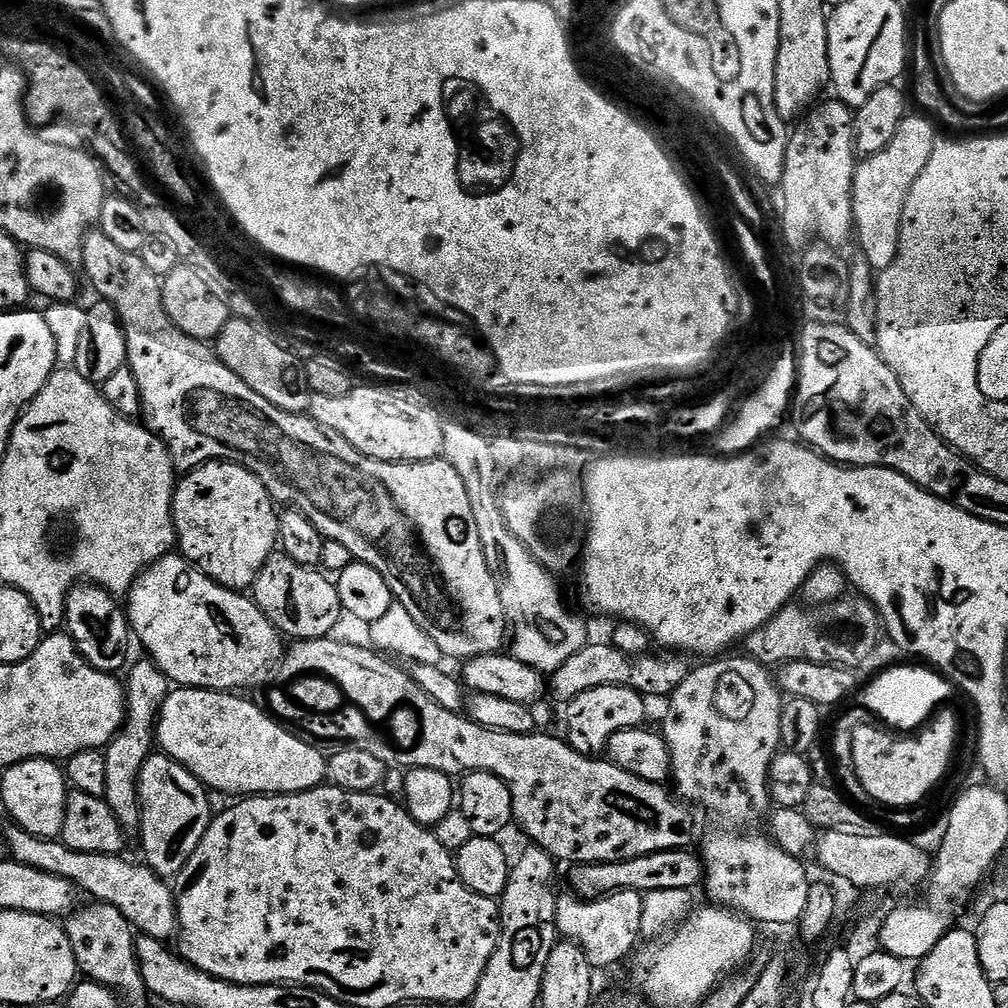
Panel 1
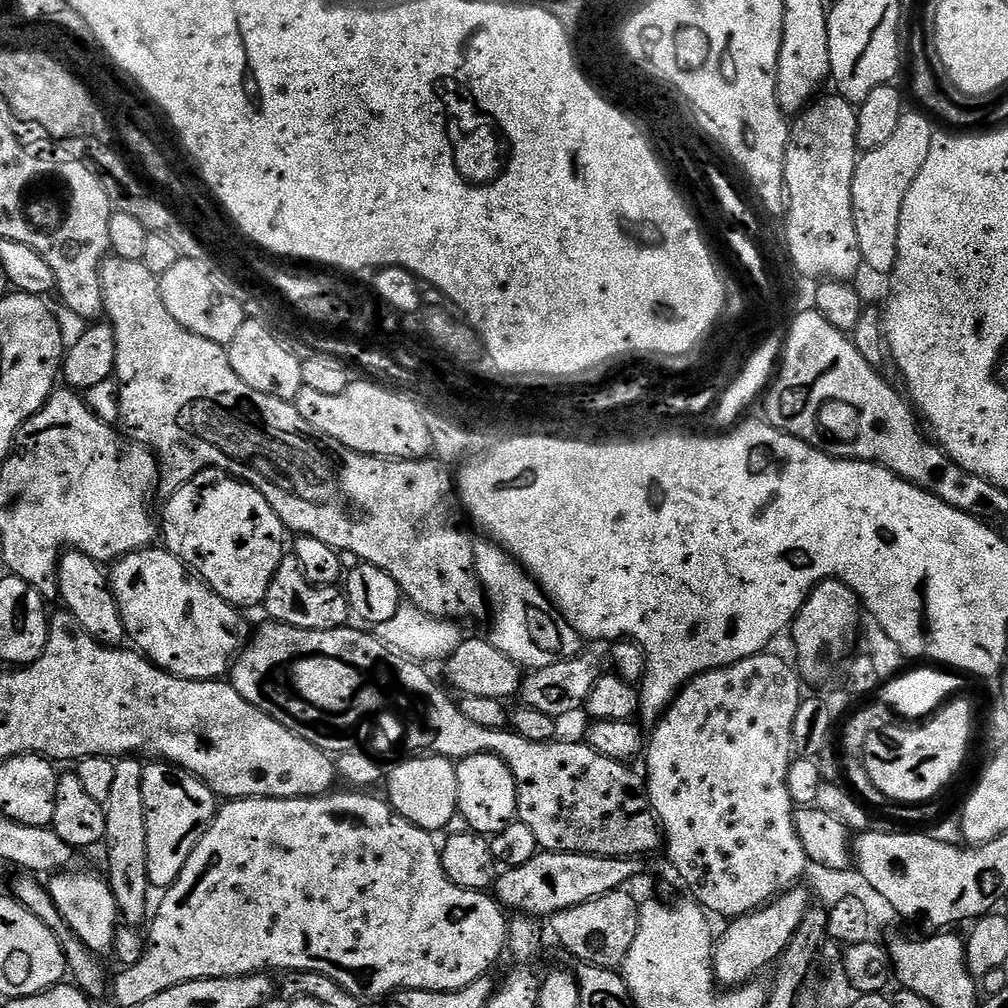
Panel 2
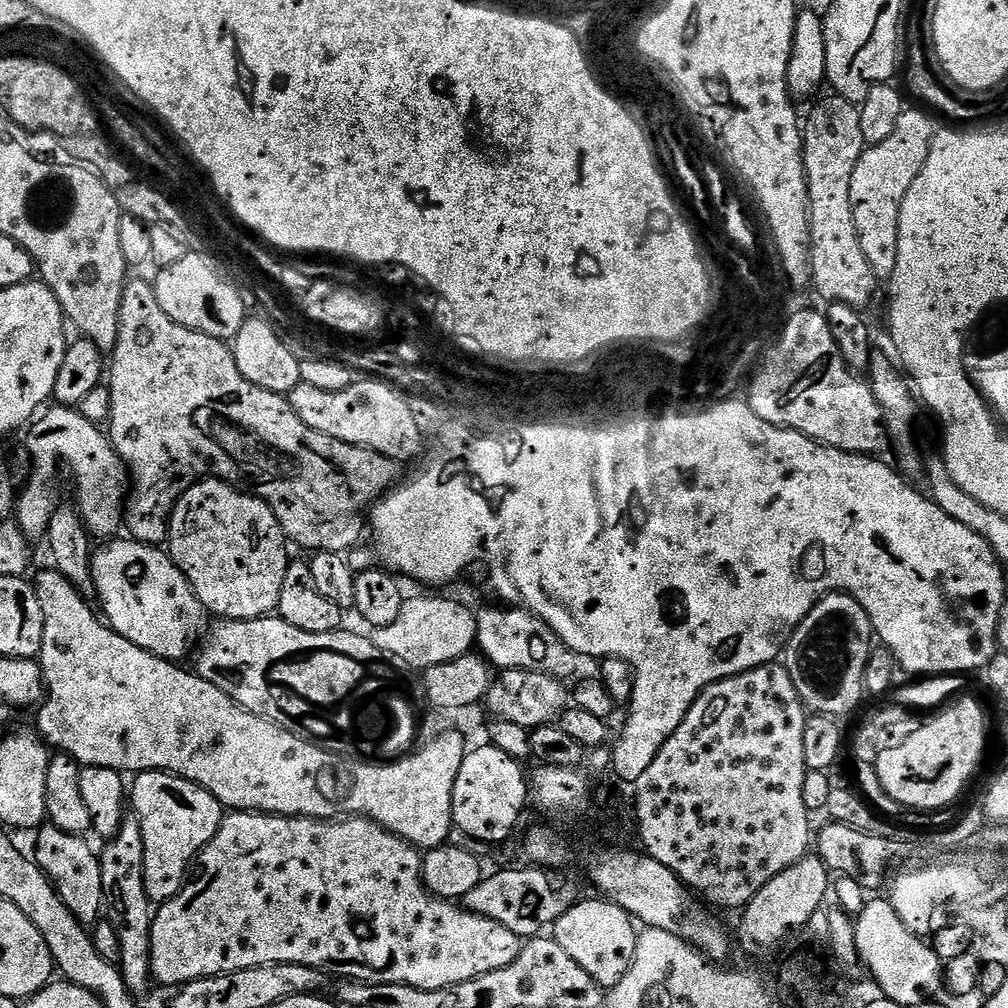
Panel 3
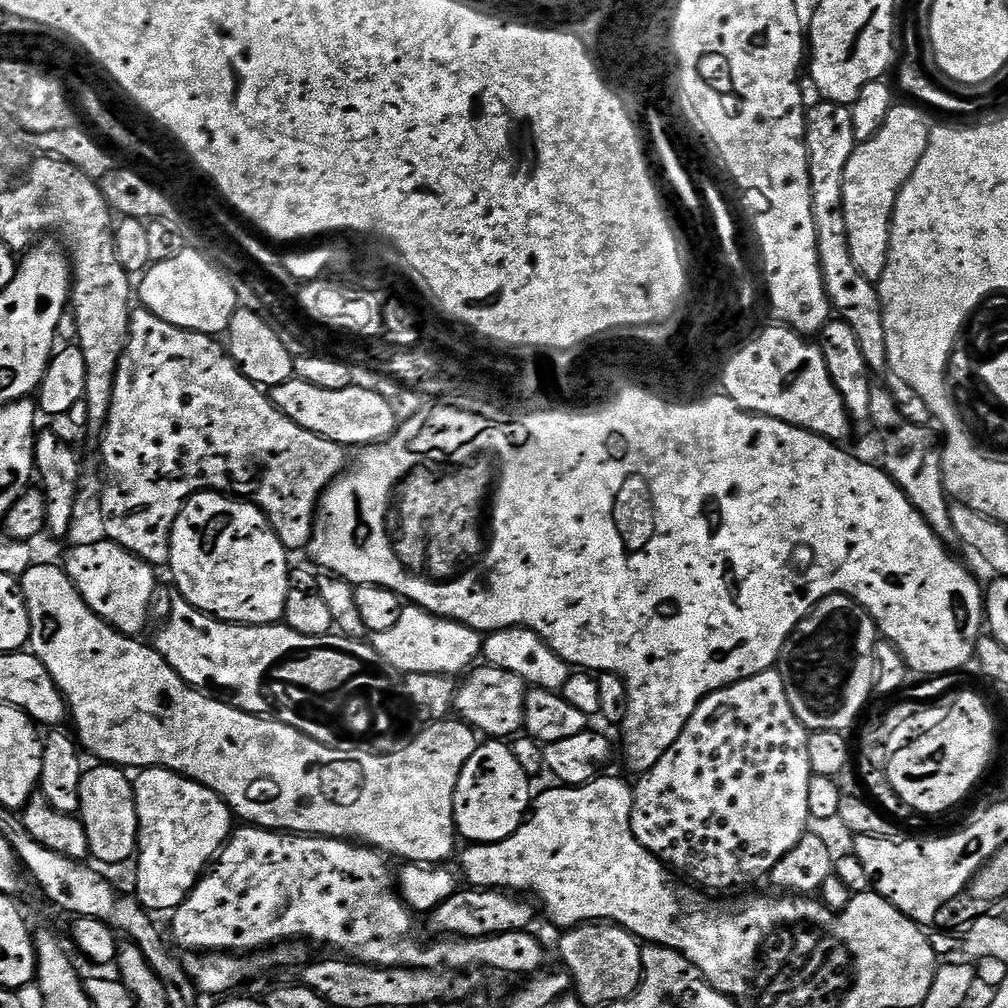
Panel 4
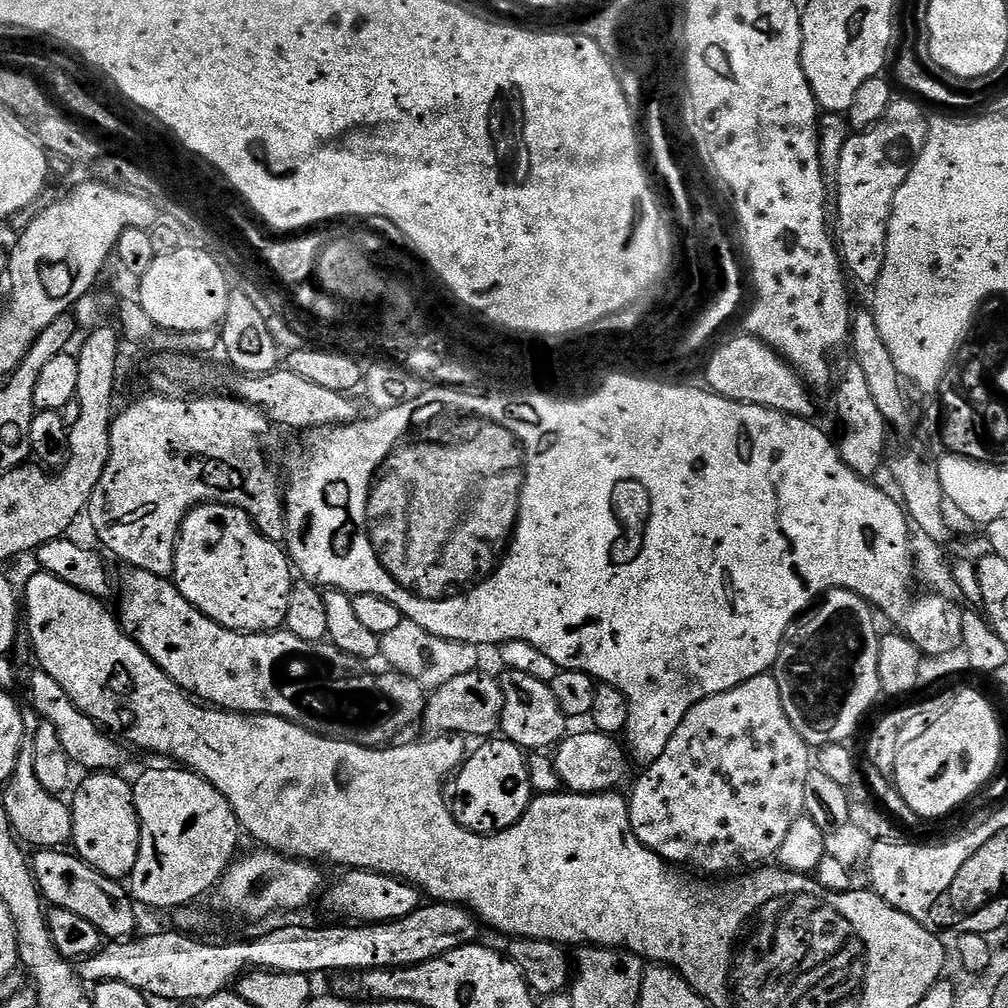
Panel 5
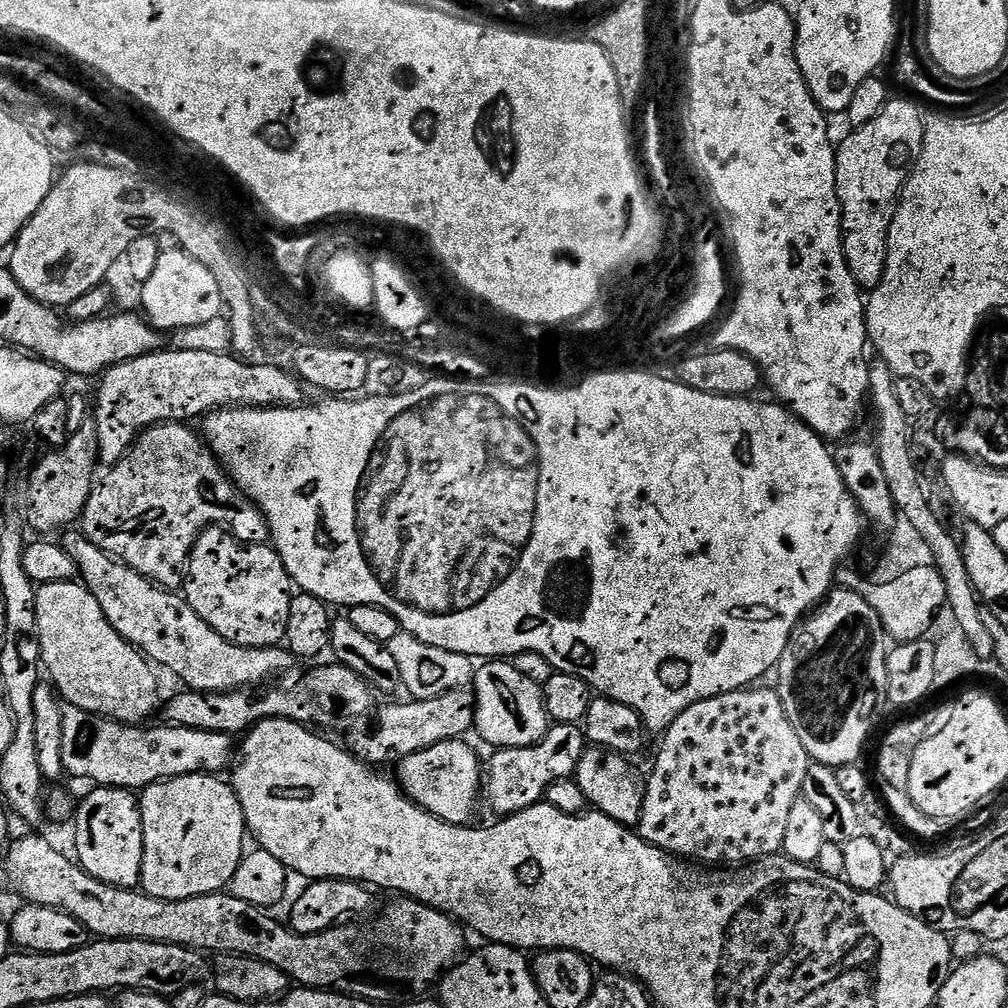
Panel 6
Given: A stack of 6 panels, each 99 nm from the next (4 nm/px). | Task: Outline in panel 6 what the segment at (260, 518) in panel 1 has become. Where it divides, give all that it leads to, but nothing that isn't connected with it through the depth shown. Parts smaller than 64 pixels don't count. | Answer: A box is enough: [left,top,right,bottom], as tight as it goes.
[182,526,294,648]

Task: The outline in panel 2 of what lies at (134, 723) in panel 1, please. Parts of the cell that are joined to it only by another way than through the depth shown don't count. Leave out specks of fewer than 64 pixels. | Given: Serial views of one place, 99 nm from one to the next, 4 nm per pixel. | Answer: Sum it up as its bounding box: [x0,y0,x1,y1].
[102,758,150,926]

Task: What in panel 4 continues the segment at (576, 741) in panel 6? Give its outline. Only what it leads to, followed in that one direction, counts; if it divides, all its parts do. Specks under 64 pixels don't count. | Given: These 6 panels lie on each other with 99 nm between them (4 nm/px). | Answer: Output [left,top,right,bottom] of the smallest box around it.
[454,738,534,844]

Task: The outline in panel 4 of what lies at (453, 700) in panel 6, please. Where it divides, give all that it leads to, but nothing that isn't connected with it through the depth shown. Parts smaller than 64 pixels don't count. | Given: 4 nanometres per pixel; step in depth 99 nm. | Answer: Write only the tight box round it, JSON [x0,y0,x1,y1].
[455,666,529,741]

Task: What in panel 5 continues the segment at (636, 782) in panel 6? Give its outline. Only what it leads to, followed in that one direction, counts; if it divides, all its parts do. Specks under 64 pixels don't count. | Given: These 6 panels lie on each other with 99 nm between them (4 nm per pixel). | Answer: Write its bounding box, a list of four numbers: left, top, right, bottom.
[554,730,634,794]

